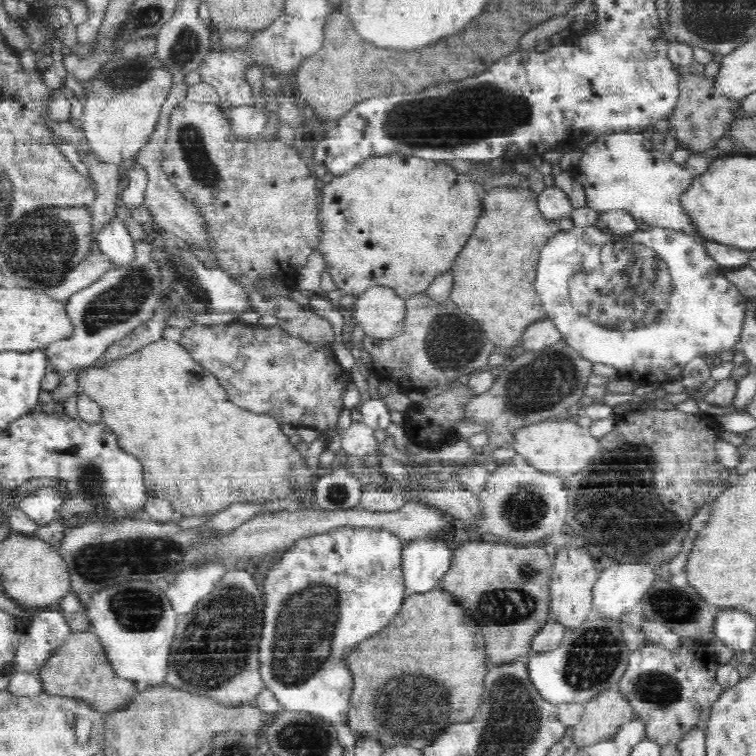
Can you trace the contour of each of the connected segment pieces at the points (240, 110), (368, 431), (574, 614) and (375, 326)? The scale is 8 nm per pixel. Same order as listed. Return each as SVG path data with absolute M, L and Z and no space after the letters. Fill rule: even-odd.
M248 105L231 107L228 120L230 121L230 130L236 138L254 142L254 136L263 132L268 122L268 116L264 108L256 109L253 105Z
M352 421L348 428L340 432L340 436L340 446L347 456L359 456L362 459L380 451L374 429L362 421Z
M558 550L554 564L552 564L552 578L550 586L550 598L552 598L552 612L550 620L571 629L579 627L588 620L590 613L594 611L592 604L592 590L598 580L598 567L594 566L592 556L584 550Z
M375 285L357 297L353 317L367 336L386 340L402 333L405 300L392 288Z

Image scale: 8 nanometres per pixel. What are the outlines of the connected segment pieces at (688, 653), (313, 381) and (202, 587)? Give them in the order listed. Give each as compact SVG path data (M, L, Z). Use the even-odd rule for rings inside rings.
M648 641L642 648L630 651L618 689L632 705L634 716L644 723L646 738L660 745L677 746L688 731L696 728L700 714L710 708L723 691L717 681L716 666L718 664L694 654L693 649L680 646L668 650Z
M238 319L232 320L226 324L206 326L196 324L196 326L188 328L188 330L182 330L182 338L179 344L188 350L188 353L192 355L192 358L198 362L198 364L202 364L208 372L211 372L219 380L219 383L225 388L229 399L235 406L245 409L249 413L269 415L276 421L280 421L280 424L284 424L289 431L298 427L314 428L314 430L320 432L321 436L329 436L328 442L338 433L336 432L336 424L338 424L341 413L345 410L343 408L342 398L344 391L350 383L347 371L342 370L342 367L336 364L336 360L334 360L334 356L332 356L332 352L330 352L328 348L322 348L322 350L320 350L320 346L310 345L308 342L302 341L298 337L292 337L290 332L286 332L283 328L280 328L279 325L266 327L262 327L260 324L248 325L239 323Z
M222 561L205 562L201 566L192 566L174 576L174 582L169 583L166 596L178 616L194 610L200 600L216 588L228 568Z

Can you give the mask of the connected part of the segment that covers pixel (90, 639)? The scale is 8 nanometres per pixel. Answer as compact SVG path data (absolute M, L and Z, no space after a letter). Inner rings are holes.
M92 630L72 631L64 644L56 648L44 662L38 674L46 693L84 701L90 708L103 714L125 708L140 690L139 684L135 681L116 678L117 674L108 662L100 638Z

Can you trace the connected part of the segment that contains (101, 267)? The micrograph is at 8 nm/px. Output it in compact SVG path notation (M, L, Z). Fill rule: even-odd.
M94 251L80 262L60 285L42 288L42 290L46 290L42 293L65 303L72 294L76 294L82 288L88 288L90 284L96 282L98 278L112 268L112 261L102 251Z

